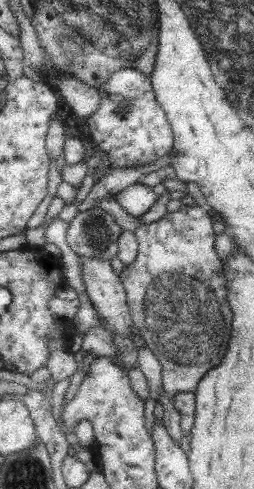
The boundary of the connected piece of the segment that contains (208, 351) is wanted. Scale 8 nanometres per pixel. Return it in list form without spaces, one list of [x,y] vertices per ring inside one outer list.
[[[181,205],[175,212],[165,211],[161,219],[140,224],[134,230],[137,241],[135,259],[120,272],[126,291],[133,327],[140,332],[138,341],[153,353],[161,367],[162,390],[171,400],[179,392],[197,393],[198,382],[213,367],[217,367],[229,350],[233,332],[233,313],[228,300],[226,276],[214,247],[218,226],[205,207]]]

